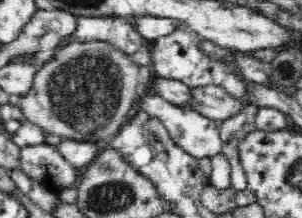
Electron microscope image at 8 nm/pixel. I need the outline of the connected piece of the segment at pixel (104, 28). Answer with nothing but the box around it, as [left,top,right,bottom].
[61,17,144,55]

